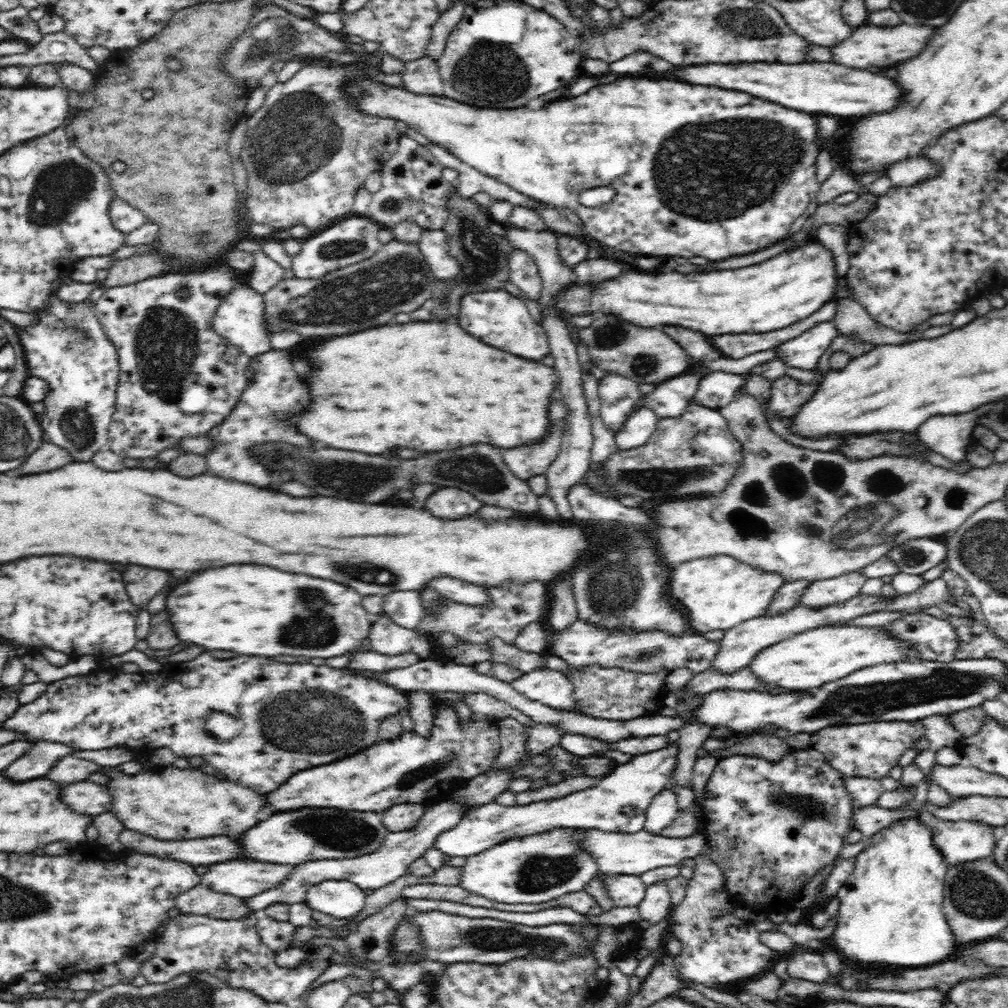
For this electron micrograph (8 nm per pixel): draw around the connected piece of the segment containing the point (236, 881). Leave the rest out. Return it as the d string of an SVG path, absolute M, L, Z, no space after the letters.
M230 860L208 867L200 884L241 899L254 898L264 890L278 888L294 870L294 865Z

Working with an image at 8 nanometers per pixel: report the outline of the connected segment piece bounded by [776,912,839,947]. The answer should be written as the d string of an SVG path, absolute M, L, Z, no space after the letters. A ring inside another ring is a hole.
M839 912L831 916L821 928L814 927L808 921L798 924L785 921L776 925L778 930L786 934L792 942L805 947L808 944L819 944L822 940L833 937L839 925Z

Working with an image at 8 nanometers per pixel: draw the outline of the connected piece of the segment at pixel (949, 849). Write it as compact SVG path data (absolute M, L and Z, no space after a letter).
M928 809L919 815L926 825L934 829L934 841L942 849L946 861L951 866L992 857L996 846L993 827L968 821L945 821L936 818Z

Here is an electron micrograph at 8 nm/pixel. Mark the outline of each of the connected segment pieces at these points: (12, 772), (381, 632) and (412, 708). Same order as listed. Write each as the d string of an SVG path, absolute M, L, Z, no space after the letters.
M34 741L18 760L15 760L4 771L8 777L24 782L35 778L46 777L46 774L74 750L70 746L52 741Z
M380 613L373 617L366 640L372 650L381 654L416 654L420 660L432 654L430 643L414 629L406 629L394 623L388 614Z
M423 690L407 691L406 695L407 710L414 723L414 731L421 736L428 736L432 730L436 699L431 693Z

